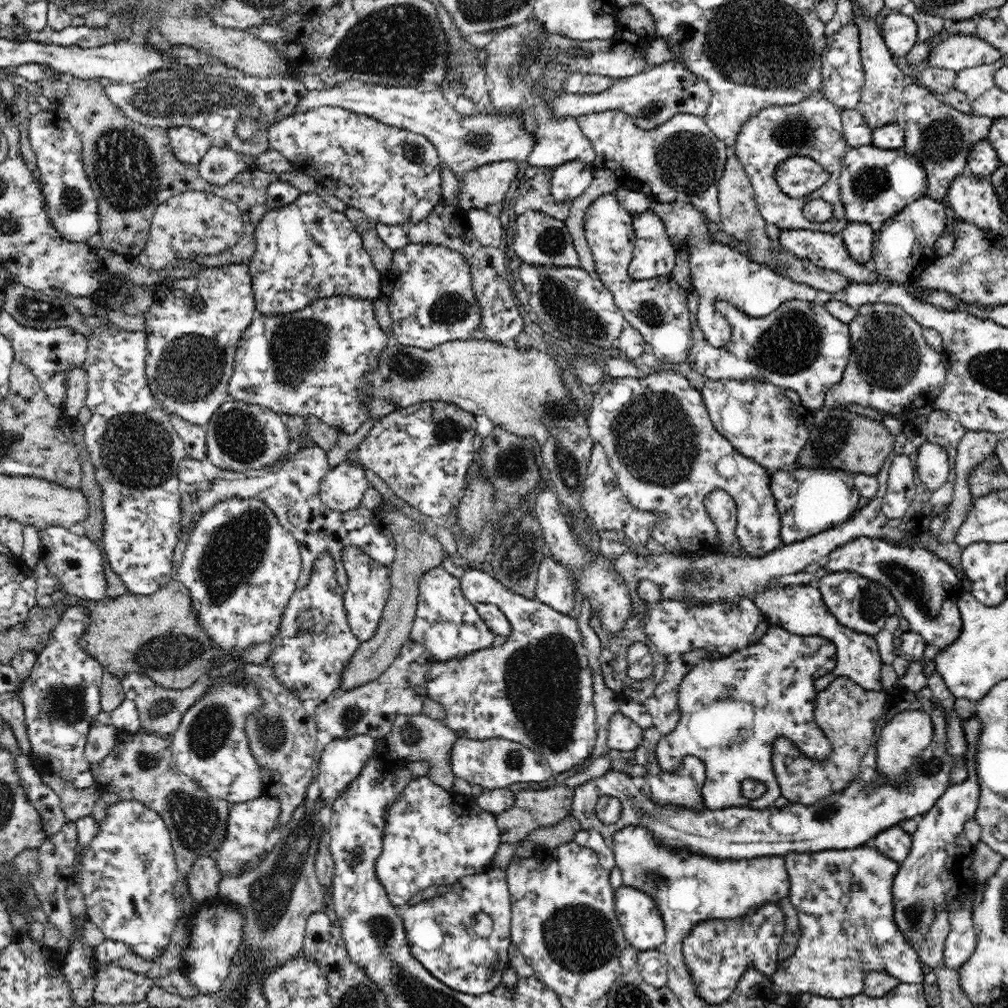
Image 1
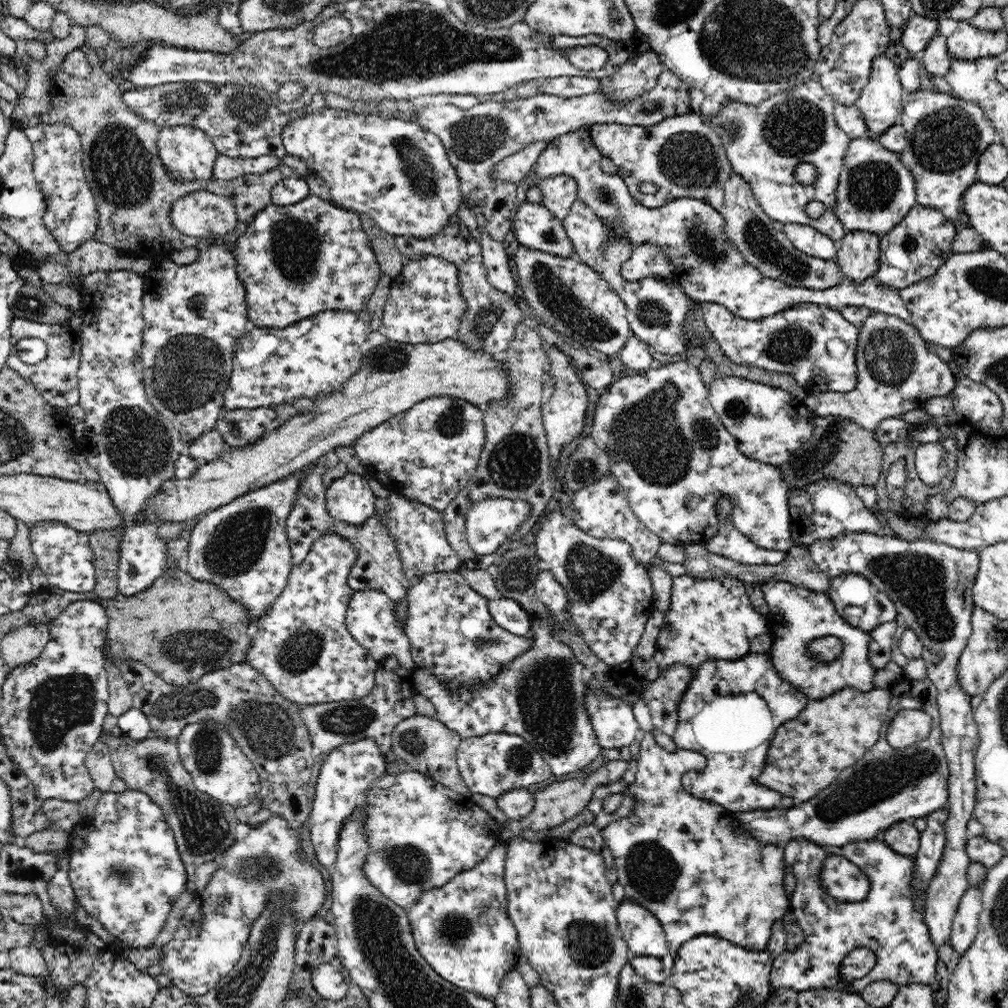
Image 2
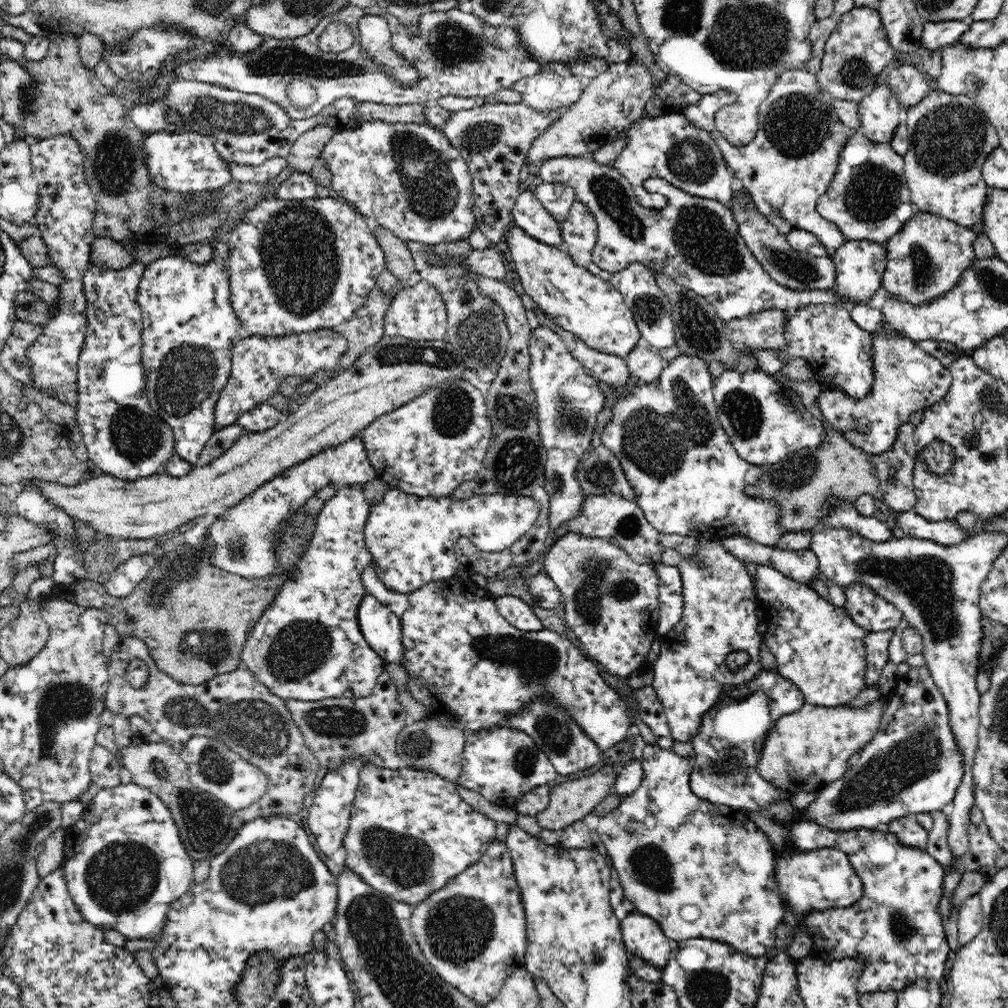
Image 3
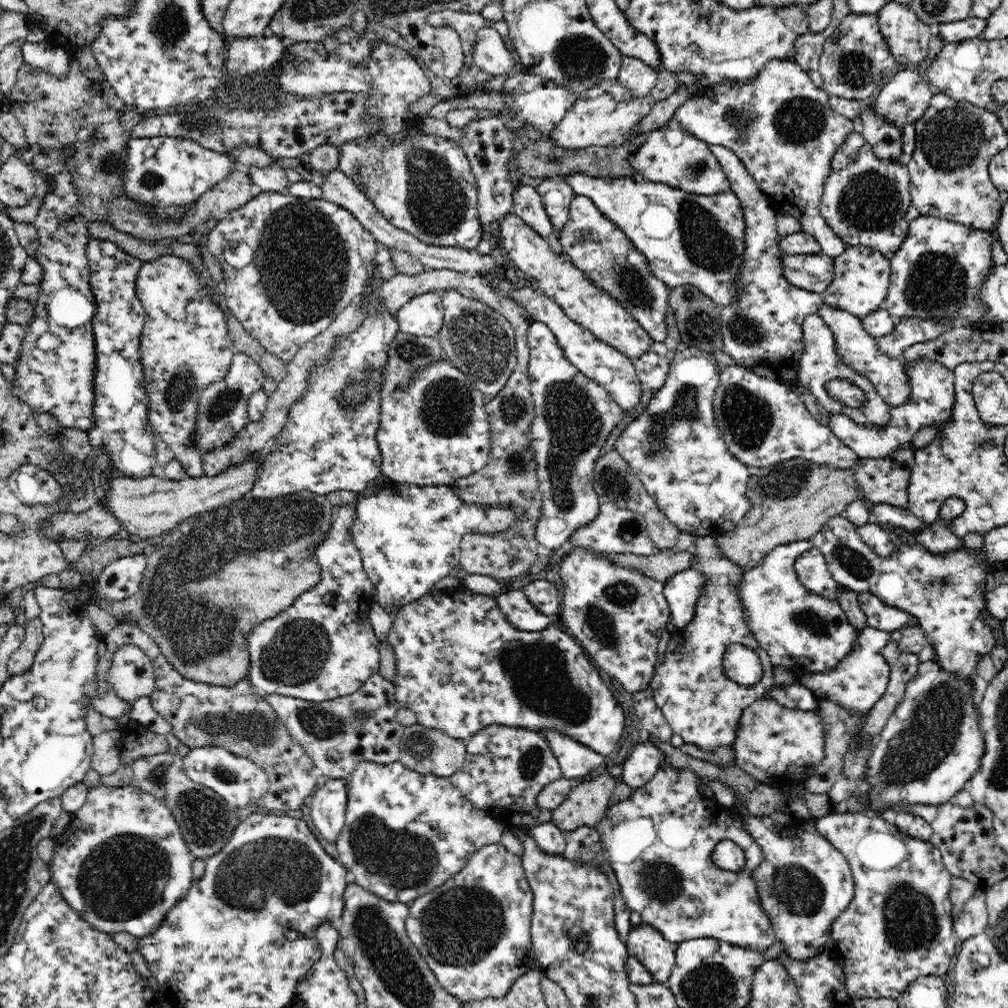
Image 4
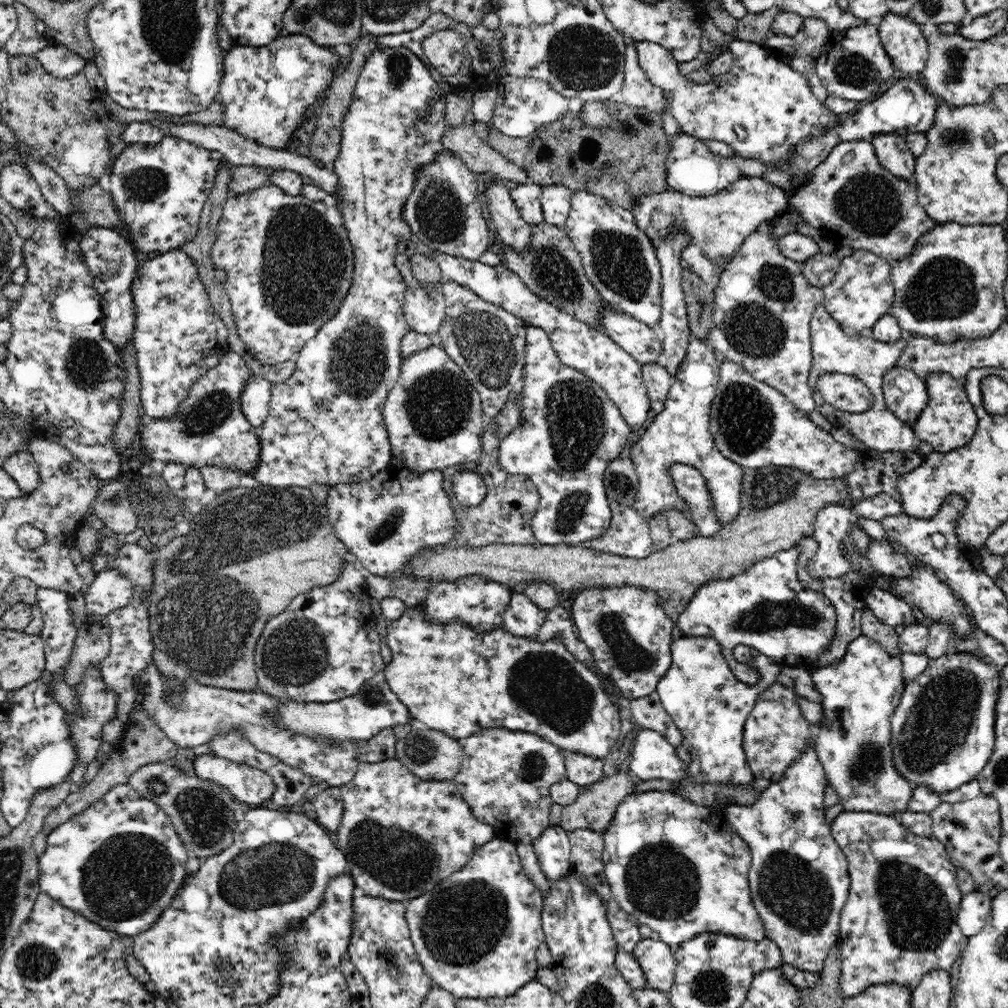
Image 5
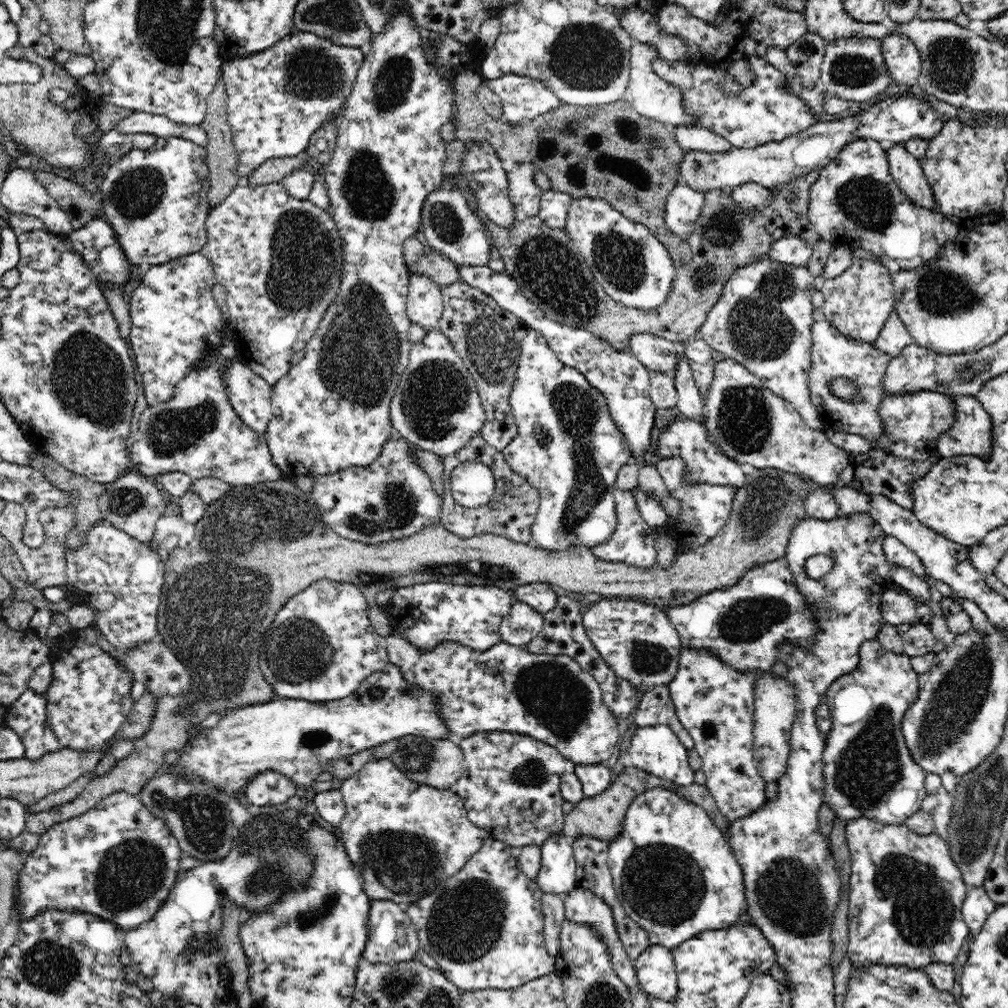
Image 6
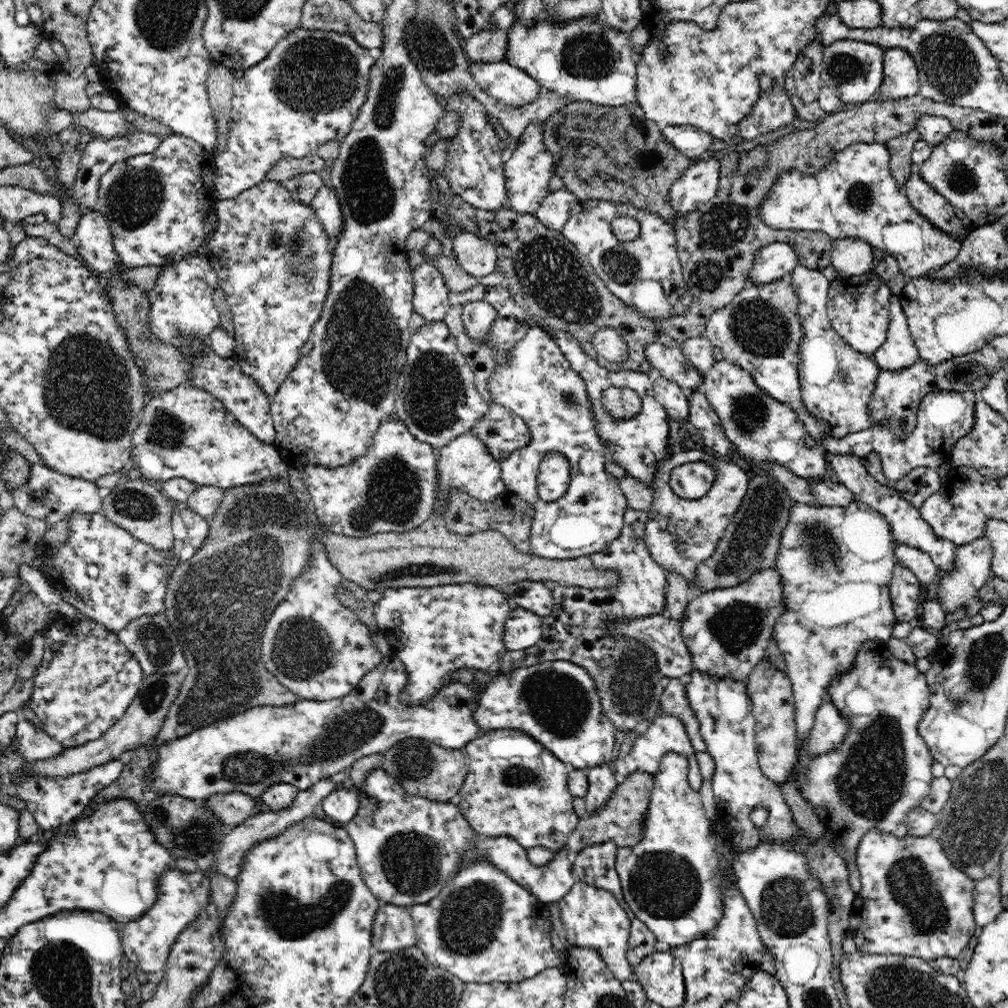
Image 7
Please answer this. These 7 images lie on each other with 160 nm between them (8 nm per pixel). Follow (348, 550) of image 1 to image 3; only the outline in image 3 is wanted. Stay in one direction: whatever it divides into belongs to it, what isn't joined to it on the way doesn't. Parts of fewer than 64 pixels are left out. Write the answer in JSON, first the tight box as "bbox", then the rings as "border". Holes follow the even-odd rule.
{"bbox":[357,593,403,665],"border":[[[370,593],[361,600],[357,617],[368,646],[371,646],[386,663],[403,665],[401,617],[388,610],[386,605]]]}

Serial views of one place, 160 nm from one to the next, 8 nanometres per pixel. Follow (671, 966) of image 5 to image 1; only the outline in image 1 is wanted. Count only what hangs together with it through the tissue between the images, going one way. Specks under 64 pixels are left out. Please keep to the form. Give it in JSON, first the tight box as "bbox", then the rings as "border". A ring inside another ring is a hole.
{"bbox":[615,884,665,951],"border":[[[623,884],[615,890],[615,911],[623,935],[637,951],[662,947],[665,941],[665,924],[652,897]]]}

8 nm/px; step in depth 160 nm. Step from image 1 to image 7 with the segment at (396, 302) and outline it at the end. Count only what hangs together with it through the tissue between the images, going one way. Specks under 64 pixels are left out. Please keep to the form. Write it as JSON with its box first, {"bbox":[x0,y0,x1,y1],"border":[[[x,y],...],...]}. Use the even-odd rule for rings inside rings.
{"bbox":[413,238,449,323],"border":[[[431,238],[422,252],[424,262],[413,269],[414,296],[413,310],[422,316],[427,323],[443,321],[448,313],[449,292],[444,276],[435,262],[442,257],[443,247],[435,238]]]}

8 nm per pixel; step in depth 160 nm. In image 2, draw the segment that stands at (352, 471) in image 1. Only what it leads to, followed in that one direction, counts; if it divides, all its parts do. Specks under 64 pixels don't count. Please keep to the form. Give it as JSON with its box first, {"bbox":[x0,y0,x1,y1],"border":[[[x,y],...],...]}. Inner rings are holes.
{"bbox":[326,472,376,526],"border":[[[348,472],[327,486],[326,508],[337,522],[362,526],[374,515],[376,496],[368,485],[367,477]]]}

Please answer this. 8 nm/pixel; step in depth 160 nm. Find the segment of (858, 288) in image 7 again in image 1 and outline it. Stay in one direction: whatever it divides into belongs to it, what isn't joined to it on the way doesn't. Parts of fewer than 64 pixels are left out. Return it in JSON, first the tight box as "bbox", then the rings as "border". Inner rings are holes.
{"bbox":[840,221,877,264],"border":[[[847,221],[840,235],[849,254],[857,264],[866,264],[872,260],[873,242],[877,231],[866,223]]]}

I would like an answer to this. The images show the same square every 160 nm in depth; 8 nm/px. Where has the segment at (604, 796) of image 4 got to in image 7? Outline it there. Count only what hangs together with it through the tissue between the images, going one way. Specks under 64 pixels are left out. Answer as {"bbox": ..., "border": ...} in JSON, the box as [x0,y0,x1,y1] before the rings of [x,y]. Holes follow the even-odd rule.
{"bbox":[568,771,654,857],"border":[[[636,771],[630,773],[624,782],[621,782],[602,809],[586,814],[579,818],[576,828],[568,835],[568,854],[571,857],[578,854],[585,846],[613,842],[618,847],[629,847],[638,844],[643,838],[643,820],[645,819],[652,790],[654,788],[653,774]]]}

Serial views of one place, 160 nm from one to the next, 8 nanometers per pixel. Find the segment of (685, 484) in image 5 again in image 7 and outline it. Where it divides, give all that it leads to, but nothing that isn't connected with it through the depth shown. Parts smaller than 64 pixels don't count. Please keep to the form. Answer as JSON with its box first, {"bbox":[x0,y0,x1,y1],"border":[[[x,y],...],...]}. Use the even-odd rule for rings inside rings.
{"bbox":[643,449,749,597],"border":[[[696,449],[670,455],[658,465],[653,478],[654,502],[652,502],[650,510],[646,510],[648,522],[646,522],[643,541],[658,565],[667,571],[674,571],[686,579],[692,594],[691,597],[693,597],[696,567],[715,553],[718,541],[722,538],[729,523],[732,522],[734,513],[737,512],[740,503],[746,496],[749,479],[746,471],[728,459],[720,458],[718,455],[712,457],[712,455]],[[694,461],[712,463],[716,469],[716,480],[702,498],[692,500],[680,498],[669,483],[672,469]]]}

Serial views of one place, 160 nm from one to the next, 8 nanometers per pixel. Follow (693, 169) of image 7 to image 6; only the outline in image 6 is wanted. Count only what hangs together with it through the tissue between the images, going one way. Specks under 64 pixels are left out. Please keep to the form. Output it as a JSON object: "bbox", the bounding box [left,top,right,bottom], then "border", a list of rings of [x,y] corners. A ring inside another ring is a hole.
{"bbox":[664,180,706,240],"border":[[[679,180],[667,196],[664,224],[672,234],[688,240],[704,206],[706,192],[694,190]]]}

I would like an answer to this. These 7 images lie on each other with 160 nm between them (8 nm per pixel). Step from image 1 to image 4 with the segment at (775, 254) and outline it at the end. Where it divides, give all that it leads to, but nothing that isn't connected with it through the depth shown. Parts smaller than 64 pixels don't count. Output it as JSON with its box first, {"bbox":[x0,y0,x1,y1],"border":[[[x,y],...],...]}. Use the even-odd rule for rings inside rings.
{"bbox":[782,251,835,293],"border":[[[782,251],[782,267],[788,283],[814,293],[825,293],[835,276],[834,257],[820,253],[791,256]]]}

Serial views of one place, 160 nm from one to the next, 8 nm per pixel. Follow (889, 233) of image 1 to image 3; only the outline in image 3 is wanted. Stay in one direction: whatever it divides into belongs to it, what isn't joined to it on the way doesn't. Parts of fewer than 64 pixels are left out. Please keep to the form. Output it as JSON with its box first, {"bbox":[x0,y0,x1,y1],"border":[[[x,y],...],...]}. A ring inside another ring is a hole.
{"bbox":[882,211,977,305],"border":[[[918,211],[884,244],[887,264],[882,288],[890,296],[914,305],[922,305],[948,294],[958,286],[964,270],[976,260],[974,242],[977,234],[937,214]]]}

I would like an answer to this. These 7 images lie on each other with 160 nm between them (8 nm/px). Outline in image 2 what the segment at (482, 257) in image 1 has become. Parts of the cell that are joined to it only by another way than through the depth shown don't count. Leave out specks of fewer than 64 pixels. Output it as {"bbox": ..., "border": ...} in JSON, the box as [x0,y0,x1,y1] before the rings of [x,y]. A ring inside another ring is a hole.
{"bbox":[395,217,524,357],"border":[[[454,217],[433,237],[420,239],[408,235],[399,236],[395,237],[395,243],[406,260],[436,256],[456,266],[459,270],[460,291],[468,303],[468,309],[461,319],[456,339],[472,351],[484,351],[493,357],[500,357],[502,352],[510,346],[516,327],[524,321],[524,314],[520,310],[518,299],[512,298],[508,293],[498,291],[489,284],[487,269],[484,267],[481,256],[481,245],[459,217]]]}

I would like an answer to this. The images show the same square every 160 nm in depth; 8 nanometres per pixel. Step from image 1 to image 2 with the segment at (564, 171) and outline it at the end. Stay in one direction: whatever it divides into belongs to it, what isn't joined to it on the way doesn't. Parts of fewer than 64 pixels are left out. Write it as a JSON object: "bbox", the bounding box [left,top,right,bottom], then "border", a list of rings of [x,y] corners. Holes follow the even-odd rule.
{"bbox":[540,174,579,220],"border":[[[561,174],[540,179],[542,204],[560,220],[564,220],[579,198],[578,183],[571,176]]]}

